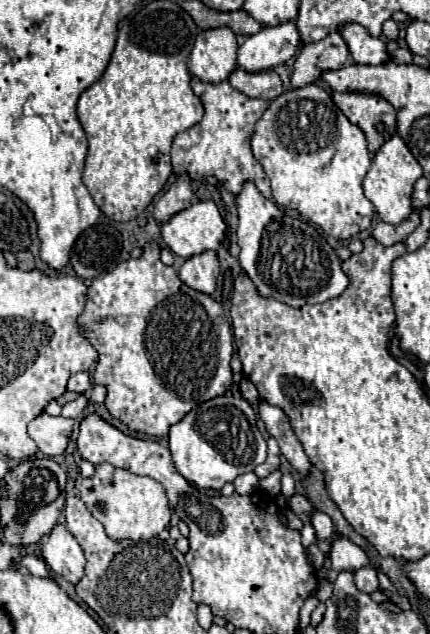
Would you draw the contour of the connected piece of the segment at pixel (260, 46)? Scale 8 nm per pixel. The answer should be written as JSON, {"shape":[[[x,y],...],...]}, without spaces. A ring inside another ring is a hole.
{"shape":[[[294,22],[266,26],[258,34],[246,38],[238,48],[238,66],[246,72],[260,72],[290,60],[300,44]]]}

